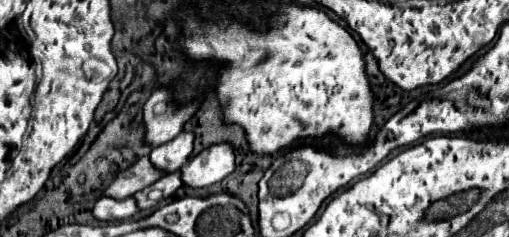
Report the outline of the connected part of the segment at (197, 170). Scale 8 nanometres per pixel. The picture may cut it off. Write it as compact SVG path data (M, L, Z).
M228 143L212 145L210 149L200 151L180 169L182 185L200 189L222 181L234 171L234 151Z

